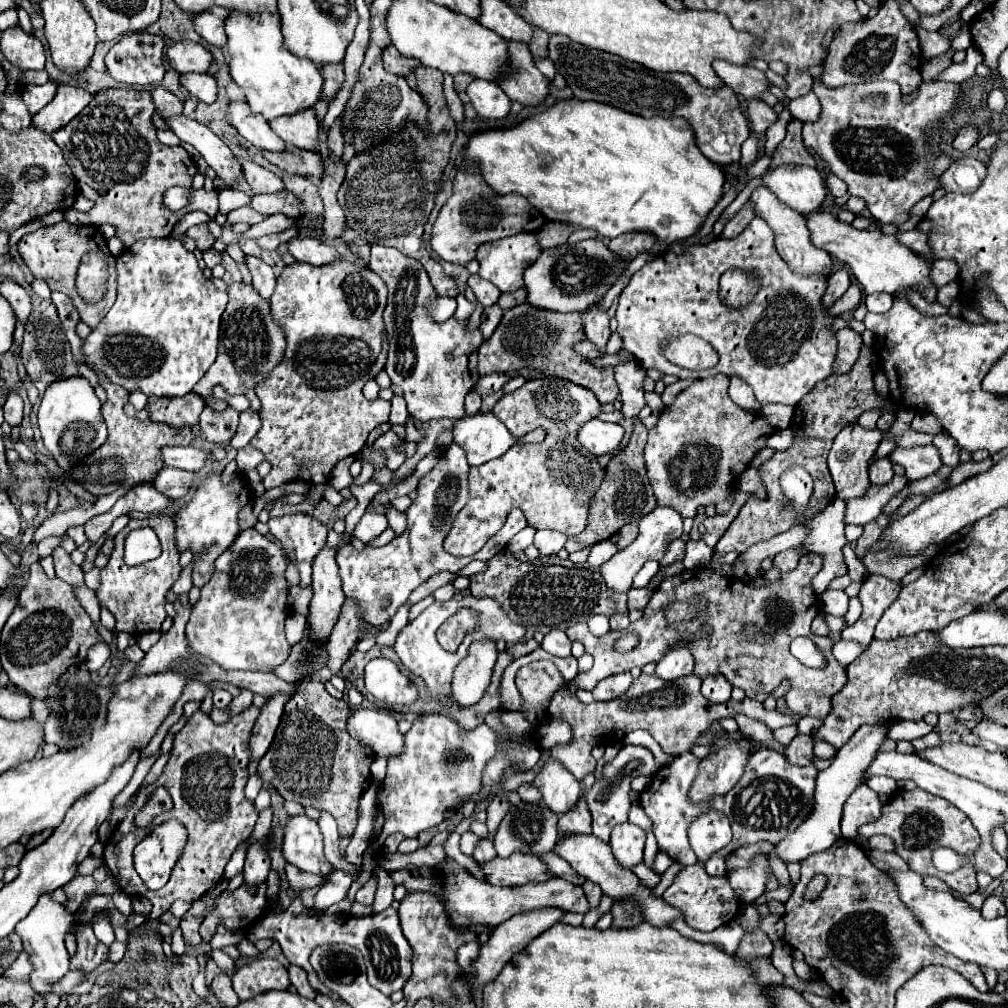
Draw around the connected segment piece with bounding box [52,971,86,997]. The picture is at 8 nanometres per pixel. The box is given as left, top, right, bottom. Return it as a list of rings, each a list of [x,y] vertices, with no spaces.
[[[68,971],[60,981],[56,981],[52,987],[52,991],[58,995],[58,997],[66,997],[72,993],[74,987],[78,987],[82,981],[84,981],[86,973],[84,971]]]

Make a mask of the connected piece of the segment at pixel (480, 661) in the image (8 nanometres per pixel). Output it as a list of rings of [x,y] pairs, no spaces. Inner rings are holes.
[[[482,639],[470,645],[468,655],[456,665],[452,695],[460,705],[474,705],[486,691],[498,651],[494,639]]]

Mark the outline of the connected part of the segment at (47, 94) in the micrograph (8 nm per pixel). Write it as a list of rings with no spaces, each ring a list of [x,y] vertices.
[[[48,81],[46,85],[38,85],[38,87],[26,87],[26,91],[22,93],[22,99],[30,111],[30,115],[36,115],[42,107],[46,107],[56,95],[56,83]]]

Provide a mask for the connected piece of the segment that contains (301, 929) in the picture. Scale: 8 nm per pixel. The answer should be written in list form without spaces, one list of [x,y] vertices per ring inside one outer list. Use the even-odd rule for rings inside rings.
[[[295,891],[295,899],[284,913],[268,913],[256,923],[248,937],[250,939],[276,939],[286,955],[286,959],[292,965],[302,967],[308,973],[310,985],[320,993],[330,993],[326,987],[318,981],[316,973],[309,962],[310,951],[322,943],[348,943],[352,947],[358,947],[366,959],[368,967],[368,981],[372,987],[378,987],[384,995],[390,995],[404,987],[404,983],[410,977],[412,971],[412,959],[414,951],[408,943],[408,939],[402,933],[398,913],[394,907],[388,907],[382,913],[370,915],[370,917],[348,917],[348,915],[308,915],[306,908],[300,899],[300,893]],[[270,925],[270,931],[268,931]]]

